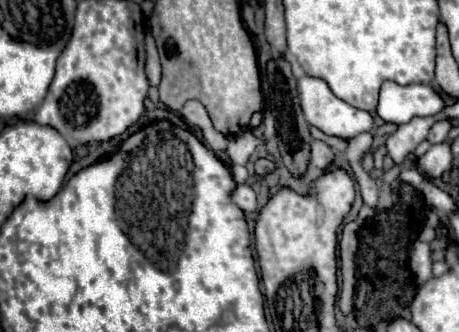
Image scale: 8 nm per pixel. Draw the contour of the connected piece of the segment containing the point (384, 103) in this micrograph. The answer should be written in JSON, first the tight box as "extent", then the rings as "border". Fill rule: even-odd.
{"extent":[377,82,443,124],"border":[[[383,82],[379,90],[377,114],[385,122],[405,124],[413,116],[435,116],[443,110],[443,98],[425,84],[399,86]]]}

